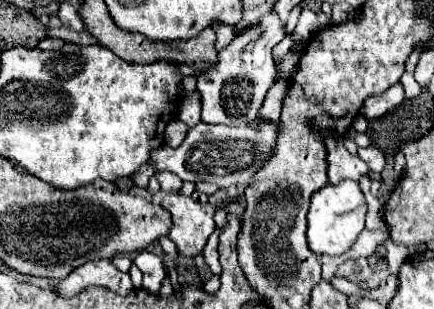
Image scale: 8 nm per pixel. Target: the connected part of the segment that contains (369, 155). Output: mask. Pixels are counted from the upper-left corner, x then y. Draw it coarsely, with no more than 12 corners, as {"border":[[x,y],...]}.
{"border":[[358,149],[358,157],[376,173],[384,169],[384,153]]}

